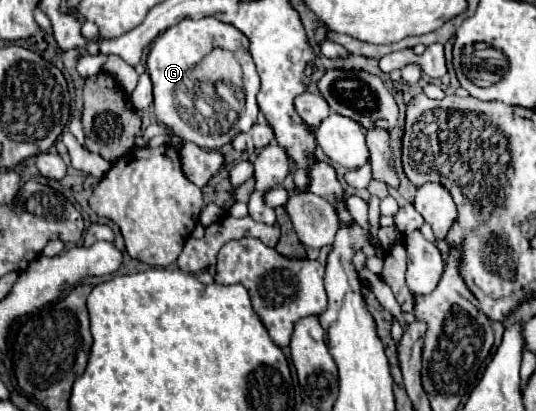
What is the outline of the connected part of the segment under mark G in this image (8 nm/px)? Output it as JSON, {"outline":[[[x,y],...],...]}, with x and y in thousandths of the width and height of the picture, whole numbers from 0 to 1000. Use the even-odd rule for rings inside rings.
{"outline":[[[392,39],[377,49],[347,44],[299,83],[284,102],[280,131],[272,141],[295,297],[310,302],[325,326],[340,331],[343,345],[362,345],[373,360],[410,360],[429,345],[444,321],[455,321],[466,302],[474,302],[478,282],[459,273],[459,253],[478,248],[485,195],[463,127],[463,107],[463,92],[444,68]],[[396,117],[422,117],[437,127],[444,165],[437,165],[433,190],[422,190],[414,175],[396,175],[392,185],[392,170],[381,175],[381,165],[366,165],[366,156],[388,127],[396,127]]]}

